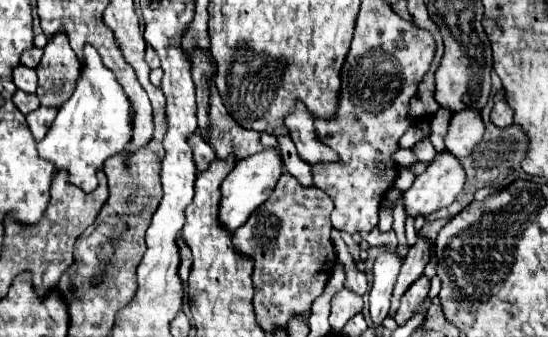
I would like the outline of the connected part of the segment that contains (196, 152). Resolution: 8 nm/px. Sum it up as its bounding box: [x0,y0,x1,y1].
[189,133,215,169]

